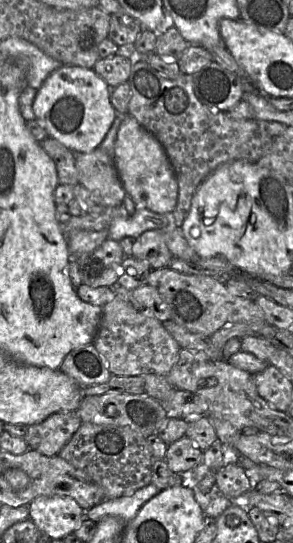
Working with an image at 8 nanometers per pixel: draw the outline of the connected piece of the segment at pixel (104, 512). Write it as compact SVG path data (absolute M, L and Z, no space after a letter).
M150 484L137 490L131 496L123 496L117 499L106 499L86 511L89 520L95 524L105 516L116 516L125 523L131 521L141 507L155 496L160 490Z

